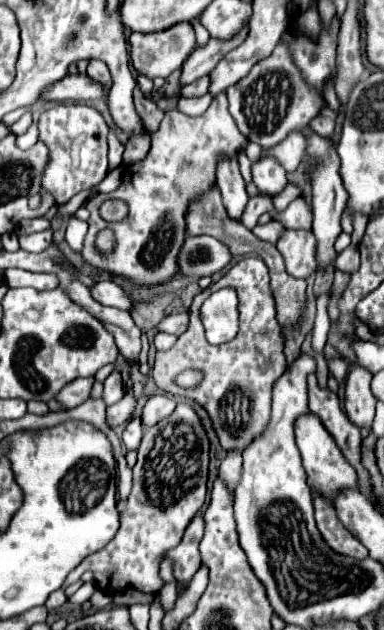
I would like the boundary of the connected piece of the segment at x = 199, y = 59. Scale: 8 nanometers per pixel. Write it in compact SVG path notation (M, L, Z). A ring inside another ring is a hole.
M246 28L234 38L234 40L228 40L228 42L222 42L222 40L214 40L210 38L208 46L204 48L196 48L190 56L190 60L186 60L186 64L182 66L182 76L180 76L180 82L178 86L186 86L186 84L192 84L194 80L210 74L216 64L222 60L222 56L226 52L230 52L232 48L236 48L238 44L242 44L242 40L246 38Z

